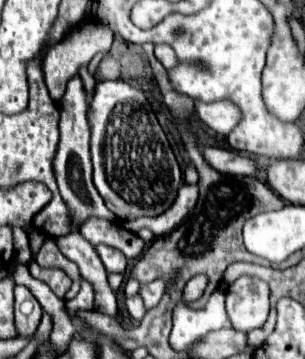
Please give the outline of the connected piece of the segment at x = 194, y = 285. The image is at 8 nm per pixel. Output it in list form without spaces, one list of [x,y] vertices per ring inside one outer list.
[[[194,276],[188,284],[186,284],[186,288],[184,288],[184,302],[192,302],[192,300],[198,300],[200,296],[202,296],[202,292],[204,292],[204,288],[206,288],[206,276]]]

